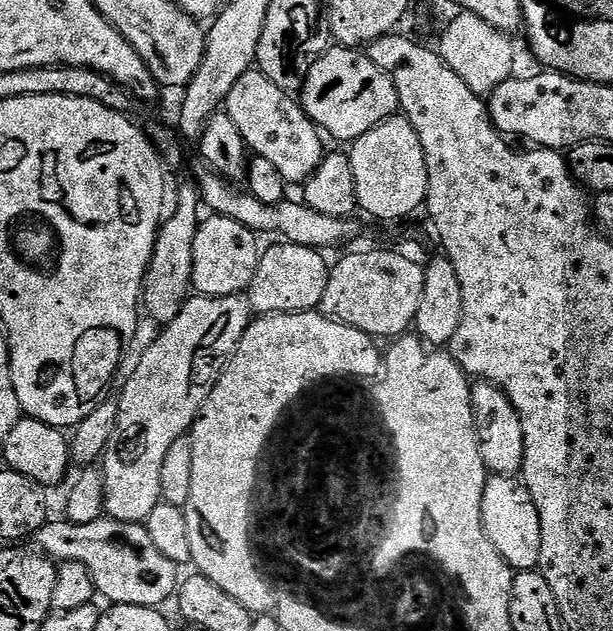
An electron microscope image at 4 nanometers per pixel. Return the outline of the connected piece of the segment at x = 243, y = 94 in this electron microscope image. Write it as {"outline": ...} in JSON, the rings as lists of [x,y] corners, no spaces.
{"outline":[[[251,69],[248,73],[244,73],[244,77],[240,77],[236,85],[232,85],[224,104],[224,110],[232,117],[232,121],[236,121],[236,129],[240,129],[240,137],[244,137],[247,148],[254,155],[264,157],[264,161],[276,165],[280,177],[284,177],[287,184],[305,184],[312,172],[320,165],[324,154],[323,132],[315,127],[313,121],[306,115],[301,102],[291,92],[280,89],[280,85],[273,83],[263,71]]]}

